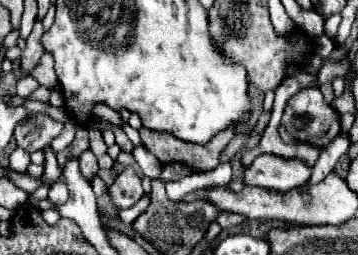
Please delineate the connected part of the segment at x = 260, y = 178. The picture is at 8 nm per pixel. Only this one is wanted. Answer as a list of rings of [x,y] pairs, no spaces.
[[[261,153],[245,171],[245,183],[273,191],[289,191],[309,181],[313,167],[301,159],[285,159],[271,153]]]

